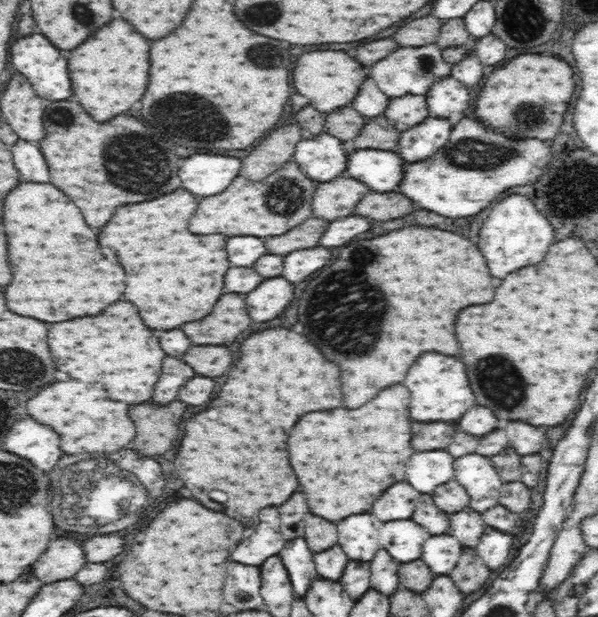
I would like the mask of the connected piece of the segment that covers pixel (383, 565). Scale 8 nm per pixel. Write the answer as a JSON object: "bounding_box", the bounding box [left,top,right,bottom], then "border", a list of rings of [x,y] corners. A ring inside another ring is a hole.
{"bounding_box":[369,549,402,596],"border":[[[378,549],[369,563],[371,588],[390,596],[399,586],[398,569],[402,565],[386,549]]]}

